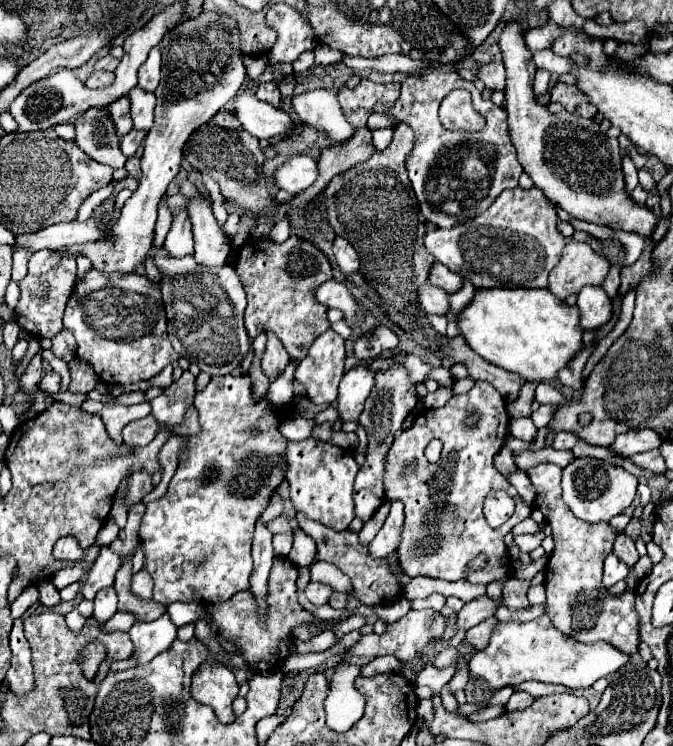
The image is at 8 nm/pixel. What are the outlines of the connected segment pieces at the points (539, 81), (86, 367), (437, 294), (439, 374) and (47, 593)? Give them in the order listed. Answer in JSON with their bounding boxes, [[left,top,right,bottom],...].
[[533,69,551,95],[69,355,99,393],[419,283,451,315],[429,367,454,387],[39,581,61,609]]

